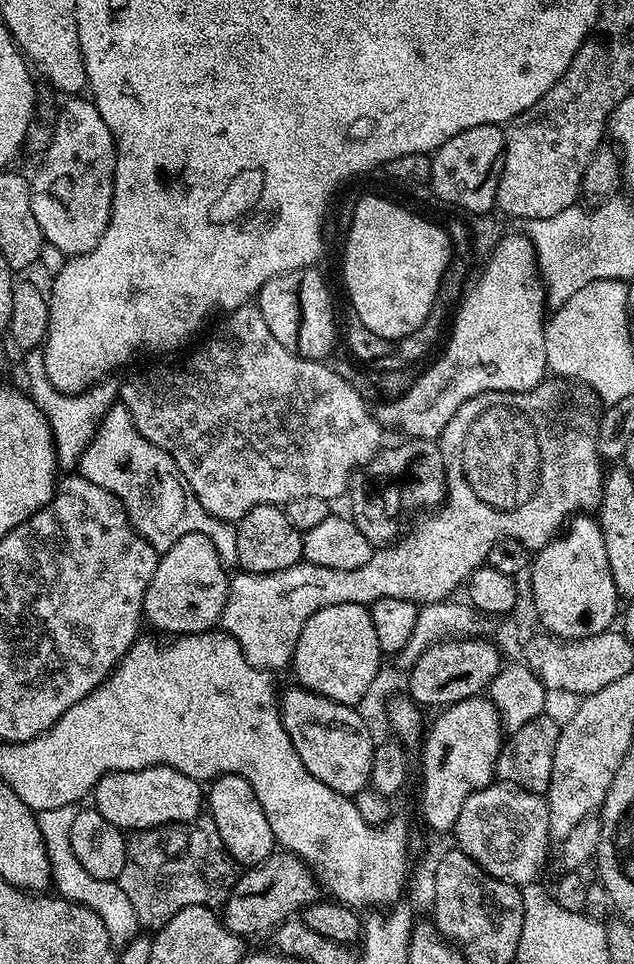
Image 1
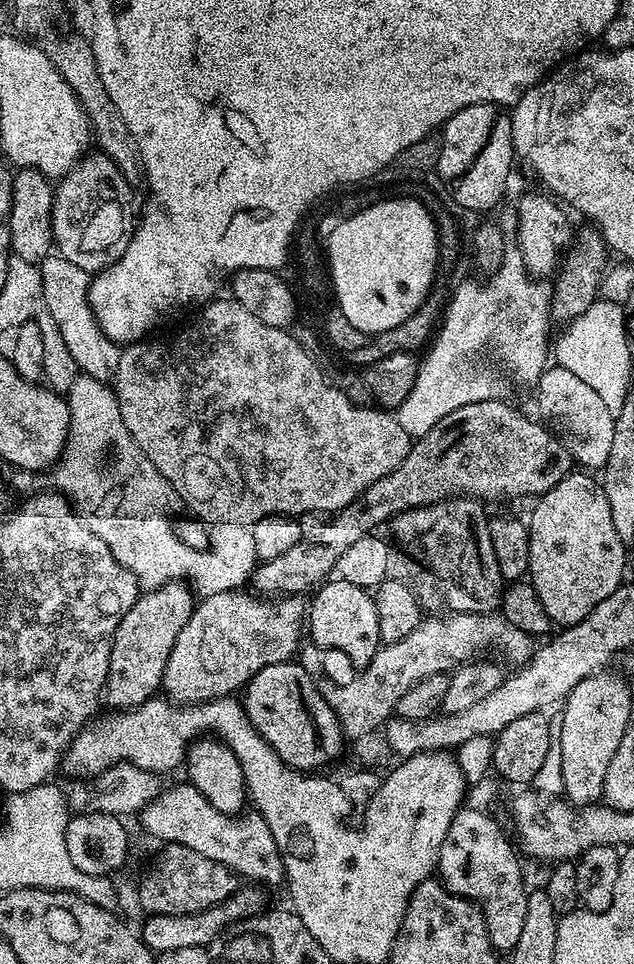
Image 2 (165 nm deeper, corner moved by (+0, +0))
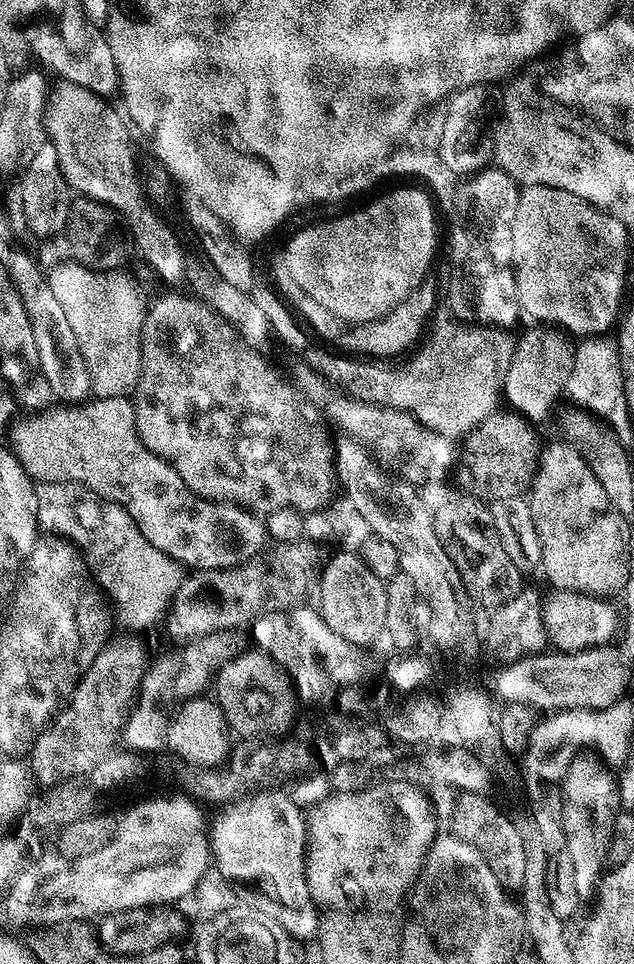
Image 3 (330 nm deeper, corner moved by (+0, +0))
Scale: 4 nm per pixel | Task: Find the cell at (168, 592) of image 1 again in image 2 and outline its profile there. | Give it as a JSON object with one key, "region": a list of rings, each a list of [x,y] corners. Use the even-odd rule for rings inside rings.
{"region":[[[177,582],[145,591],[134,606],[126,610],[126,618],[122,618],[118,630],[112,635],[108,682],[102,693],[106,704],[108,700],[112,707],[109,709],[137,708],[161,691],[170,650],[174,650],[174,642],[178,642],[178,634],[182,634],[182,626],[186,626],[193,607],[192,589],[187,583]]]}

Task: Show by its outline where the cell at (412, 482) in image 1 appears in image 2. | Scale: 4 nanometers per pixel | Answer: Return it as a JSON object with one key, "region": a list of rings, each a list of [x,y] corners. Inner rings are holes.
{"region":[[[456,498],[451,502],[429,504],[427,508],[415,508],[409,512],[399,512],[391,521],[390,529],[400,544],[405,544],[414,555],[420,556],[425,569],[436,577],[443,603],[452,607],[453,613],[479,612],[492,614],[501,607],[506,581],[498,570],[494,558],[494,546],[490,542],[490,530],[486,520],[480,517],[481,501],[475,498]]]}

